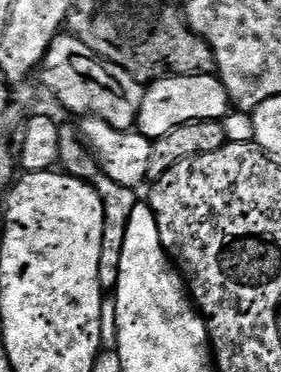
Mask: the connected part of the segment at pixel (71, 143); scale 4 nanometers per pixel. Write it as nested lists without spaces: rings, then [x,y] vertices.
[[[61,125],[58,152],[60,153],[59,169],[71,176],[71,178],[77,178],[93,186],[100,199],[104,202],[102,256],[98,260],[98,280],[100,281],[101,290],[105,292],[115,291],[118,284],[118,272],[122,264],[122,244],[126,244],[126,227],[130,224],[130,216],[134,213],[138,201],[137,191],[131,186],[114,184],[114,180],[110,180],[110,176],[106,176],[106,172],[102,172],[98,160],[89,152],[88,146],[80,137],[79,129],[75,125]]]

